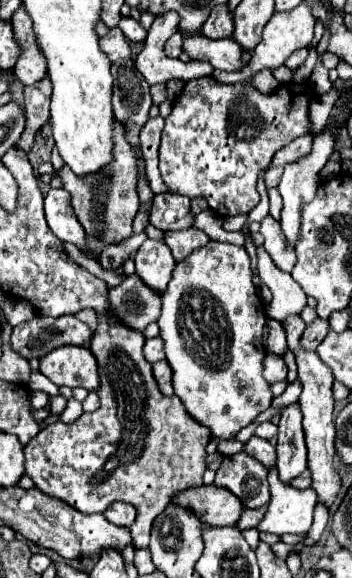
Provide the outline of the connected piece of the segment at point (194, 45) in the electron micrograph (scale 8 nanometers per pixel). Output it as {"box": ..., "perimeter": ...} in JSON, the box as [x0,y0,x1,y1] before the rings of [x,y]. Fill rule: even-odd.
{"box":[184,35,246,71],"perimeter":[[[194,35],[192,39],[184,39],[184,51],[188,51],[192,59],[204,59],[222,71],[240,71],[246,65],[240,47],[232,39],[212,41],[204,39],[204,35]]]}

